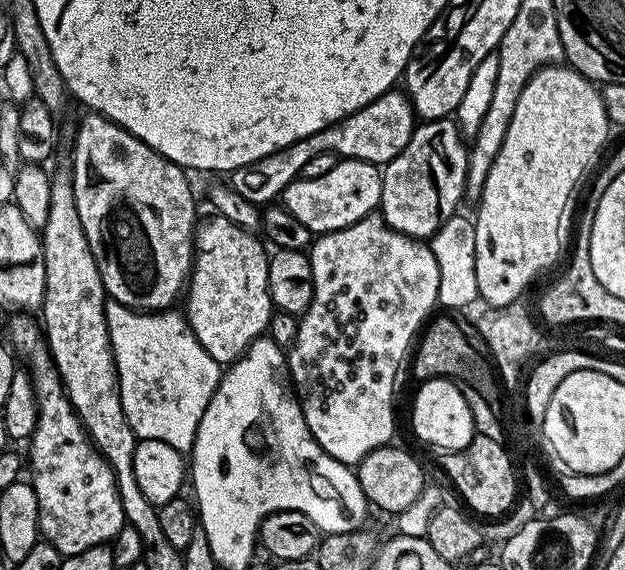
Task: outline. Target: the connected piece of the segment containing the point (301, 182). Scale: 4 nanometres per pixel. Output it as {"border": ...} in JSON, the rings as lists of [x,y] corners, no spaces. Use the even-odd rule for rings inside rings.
{"border":[[[339,159],[333,171],[325,171],[325,175],[317,175],[316,178],[299,177],[289,183],[287,190],[281,194],[281,203],[297,219],[301,219],[305,227],[309,227],[312,235],[332,233],[378,210],[382,182],[380,166],[370,165],[368,161]]]}

